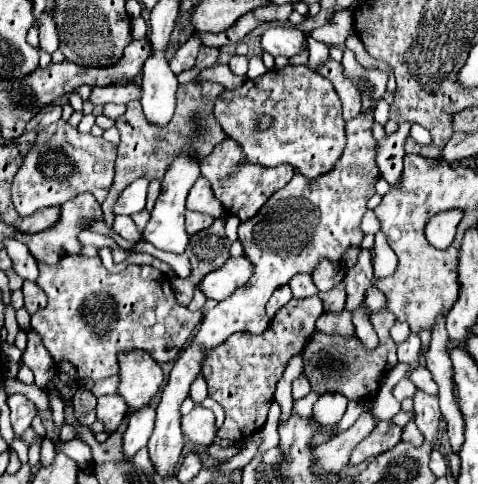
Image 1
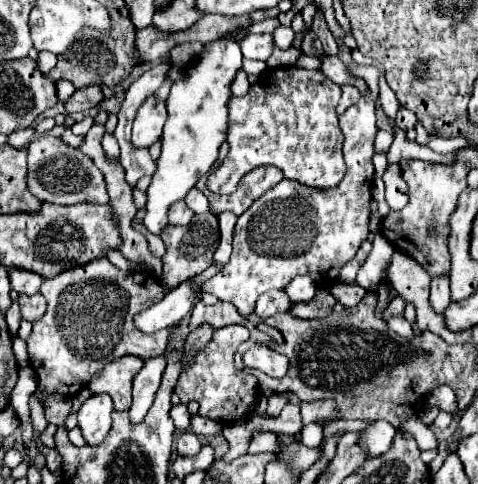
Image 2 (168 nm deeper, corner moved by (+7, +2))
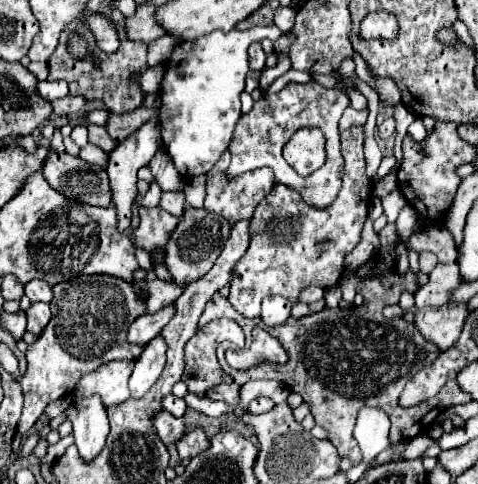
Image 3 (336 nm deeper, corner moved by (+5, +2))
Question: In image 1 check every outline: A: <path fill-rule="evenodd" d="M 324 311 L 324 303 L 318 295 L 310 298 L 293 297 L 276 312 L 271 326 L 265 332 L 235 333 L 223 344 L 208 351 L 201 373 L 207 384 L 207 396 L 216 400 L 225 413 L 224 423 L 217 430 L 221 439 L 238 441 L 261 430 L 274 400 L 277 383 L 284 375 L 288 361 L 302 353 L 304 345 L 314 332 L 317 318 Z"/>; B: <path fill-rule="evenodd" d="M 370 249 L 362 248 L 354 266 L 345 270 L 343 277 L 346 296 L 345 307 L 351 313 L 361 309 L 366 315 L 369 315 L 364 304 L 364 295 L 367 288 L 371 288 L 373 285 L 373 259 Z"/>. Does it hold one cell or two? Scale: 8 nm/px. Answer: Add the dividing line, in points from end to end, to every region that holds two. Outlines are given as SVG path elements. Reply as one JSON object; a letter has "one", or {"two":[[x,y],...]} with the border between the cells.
{"A":"one","B":"one"}

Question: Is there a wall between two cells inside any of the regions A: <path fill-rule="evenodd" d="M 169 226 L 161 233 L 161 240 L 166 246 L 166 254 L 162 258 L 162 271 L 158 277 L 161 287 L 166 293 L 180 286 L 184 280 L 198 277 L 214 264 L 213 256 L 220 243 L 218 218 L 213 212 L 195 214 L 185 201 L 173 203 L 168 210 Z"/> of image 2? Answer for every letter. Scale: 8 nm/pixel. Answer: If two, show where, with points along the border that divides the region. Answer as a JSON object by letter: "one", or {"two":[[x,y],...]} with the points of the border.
{"A":{"two":[[196,214],[186,225],[170,225]]}}

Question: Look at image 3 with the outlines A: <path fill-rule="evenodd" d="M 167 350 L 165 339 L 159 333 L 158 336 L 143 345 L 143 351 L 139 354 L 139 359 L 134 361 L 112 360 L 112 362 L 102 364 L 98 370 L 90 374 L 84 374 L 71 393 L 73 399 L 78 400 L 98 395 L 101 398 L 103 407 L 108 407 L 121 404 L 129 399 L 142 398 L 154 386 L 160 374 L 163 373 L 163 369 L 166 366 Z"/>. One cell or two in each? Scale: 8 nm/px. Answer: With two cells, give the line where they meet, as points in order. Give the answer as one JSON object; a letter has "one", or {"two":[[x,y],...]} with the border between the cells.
{"A":{"two":[[134,361],[127,380],[130,398]]}}

